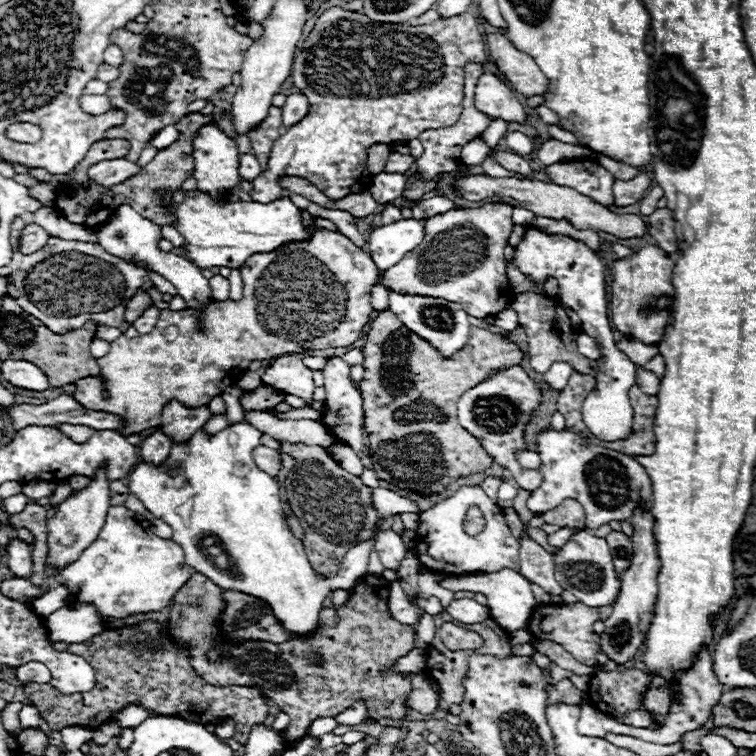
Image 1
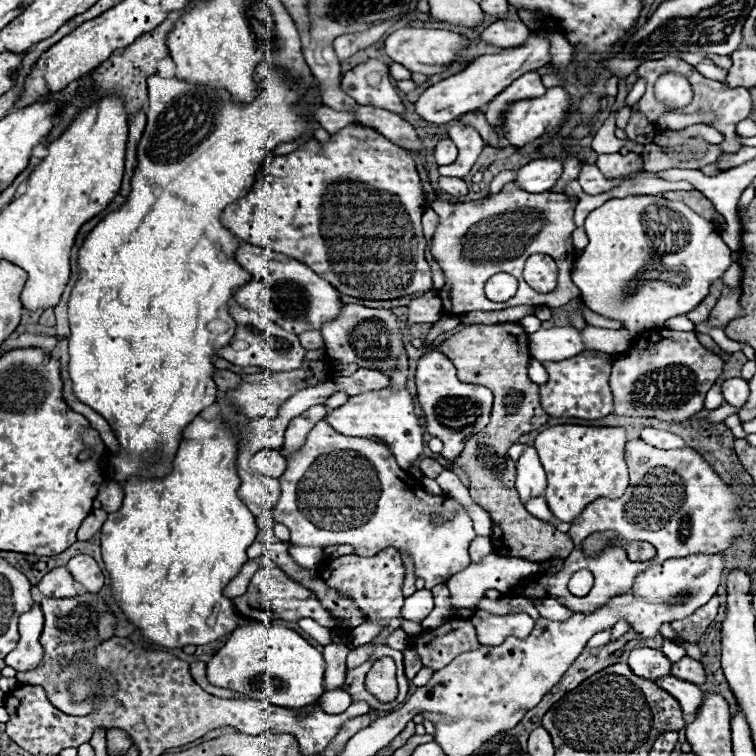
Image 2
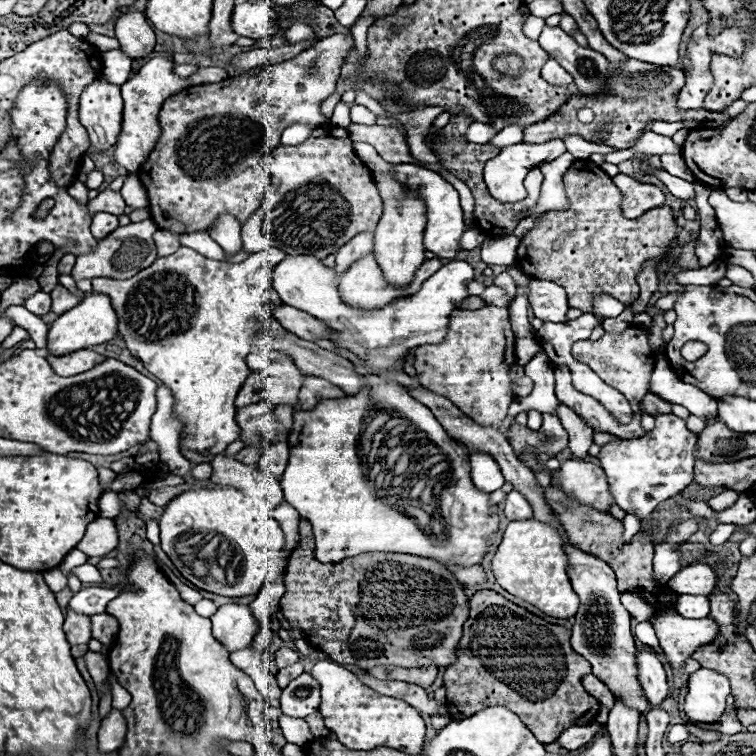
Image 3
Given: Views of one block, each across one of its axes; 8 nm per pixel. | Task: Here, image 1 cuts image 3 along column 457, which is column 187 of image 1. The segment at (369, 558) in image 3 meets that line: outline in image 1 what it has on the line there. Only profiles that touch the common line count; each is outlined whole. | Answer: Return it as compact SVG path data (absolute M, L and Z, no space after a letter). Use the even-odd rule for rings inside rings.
M192 572L190 580L174 594L172 610L168 618L168 628L172 638L178 644L184 644L190 650L190 664L210 684L218 686L252 686L258 688L266 698L274 700L282 712L290 716L290 726L282 730L286 744L296 744L306 736L310 724L318 718L338 716L346 708L350 708L356 700L366 700L368 720L376 718L404 718L406 712L406 696L410 692L410 678L402 674L380 674L380 668L390 668L394 660L406 656L414 648L414 628L398 624L388 610L388 580L382 576L364 576L350 596L350 600L340 608L322 608L318 618L318 628L310 636L290 636L282 644L272 644L264 640L244 640L242 644L232 644L224 640L218 620L226 608L222 598L222 588L214 584L200 572Z

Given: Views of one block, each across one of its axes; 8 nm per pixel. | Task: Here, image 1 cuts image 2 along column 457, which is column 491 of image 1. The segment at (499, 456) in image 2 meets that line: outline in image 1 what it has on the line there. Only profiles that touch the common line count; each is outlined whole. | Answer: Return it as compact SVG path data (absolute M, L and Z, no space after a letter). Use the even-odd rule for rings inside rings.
M386 310L370 322L362 354L364 378L360 394L364 398L364 432L368 434L372 466L380 480L420 494L440 494L458 476L490 468L494 462L490 454L478 438L458 424L456 402L462 392L490 376L490 370L522 362L522 352L514 342L472 326L466 348L446 360Z

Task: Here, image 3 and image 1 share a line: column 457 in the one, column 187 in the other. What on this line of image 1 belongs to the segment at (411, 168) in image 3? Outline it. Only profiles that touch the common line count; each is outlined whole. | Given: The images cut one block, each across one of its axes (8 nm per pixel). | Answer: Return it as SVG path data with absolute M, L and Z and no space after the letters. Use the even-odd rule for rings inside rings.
M178 188L174 192L160 192L160 200L174 206L176 220L172 222L172 226L184 236L182 248L198 268L240 268L252 254L272 252L282 244L310 240L314 230L337 231L336 226L326 218L316 218L312 228L304 228L300 208L296 208L290 198L280 198L270 204L258 204L252 200L230 202L214 200L208 192L202 190L184 192L182 188Z

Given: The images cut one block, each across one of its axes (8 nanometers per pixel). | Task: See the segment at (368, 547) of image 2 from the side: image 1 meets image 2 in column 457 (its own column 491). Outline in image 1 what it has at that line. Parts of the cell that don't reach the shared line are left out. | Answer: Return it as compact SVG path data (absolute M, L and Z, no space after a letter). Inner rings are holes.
M460 486L452 496L440 500L438 504L422 512L420 524L416 530L414 552L422 566L442 576L500 572L504 568L520 570L518 542L504 520L502 508L496 506L480 486ZM470 506L478 506L486 518L486 528L476 536L468 536L464 532L464 518Z

